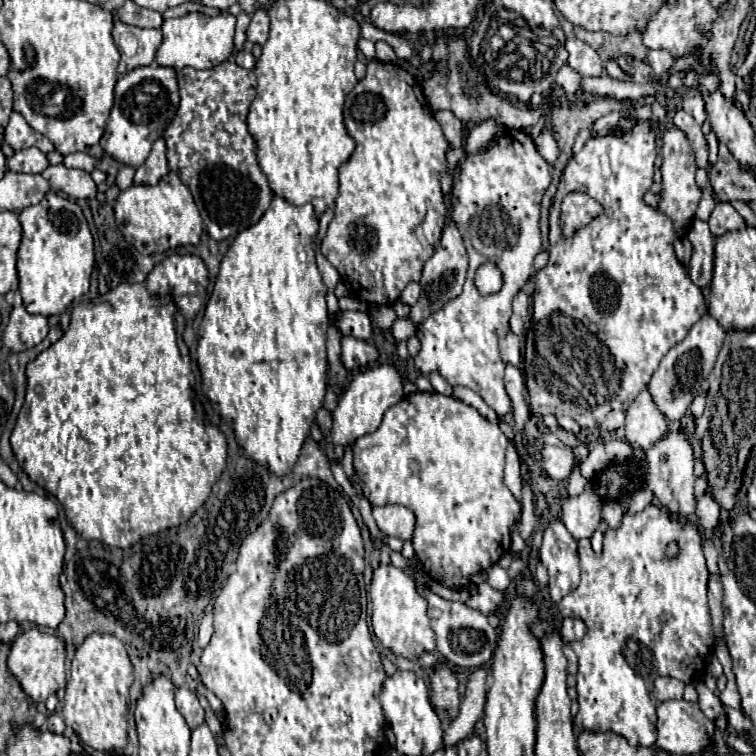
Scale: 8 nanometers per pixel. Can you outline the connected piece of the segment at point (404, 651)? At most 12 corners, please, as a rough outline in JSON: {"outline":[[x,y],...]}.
{"outline":[[404,570],[372,576],[372,630],[408,660],[436,650],[426,600]]}

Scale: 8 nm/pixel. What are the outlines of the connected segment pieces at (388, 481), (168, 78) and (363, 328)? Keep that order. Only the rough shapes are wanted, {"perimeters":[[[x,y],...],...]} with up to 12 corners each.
{"perimeters":[[[416,392],[356,440],[372,506],[414,512],[426,574],[462,588],[522,510],[506,436]],[[174,68],[120,76],[102,150],[138,168],[176,116]],[[346,310],[340,332],[358,340],[372,338],[372,318]]]}

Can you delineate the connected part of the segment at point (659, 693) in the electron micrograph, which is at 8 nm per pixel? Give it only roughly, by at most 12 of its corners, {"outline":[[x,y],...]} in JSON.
{"outline":[[658,676],[654,698],[658,702],[682,698],[684,682]]}

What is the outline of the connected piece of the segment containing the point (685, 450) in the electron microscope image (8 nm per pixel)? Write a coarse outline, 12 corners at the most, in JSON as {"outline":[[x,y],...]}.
{"outline":[[684,426],[646,452],[646,478],[674,516],[694,514],[694,450]]}

